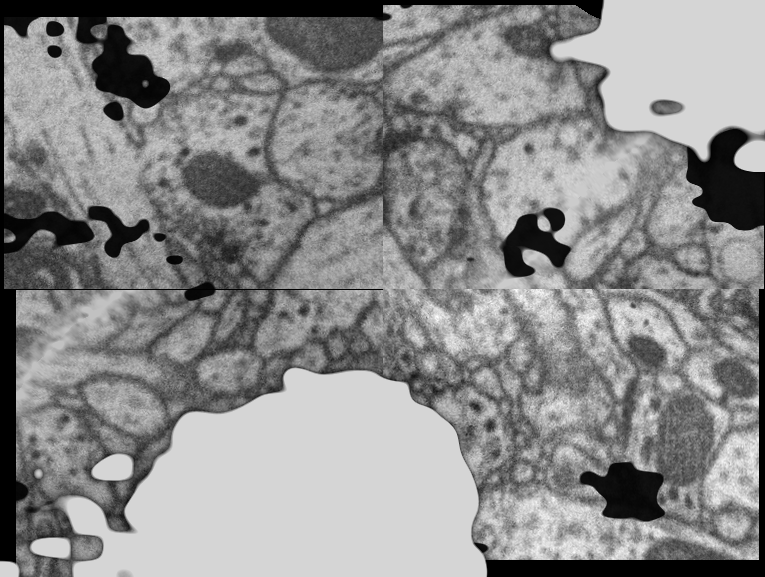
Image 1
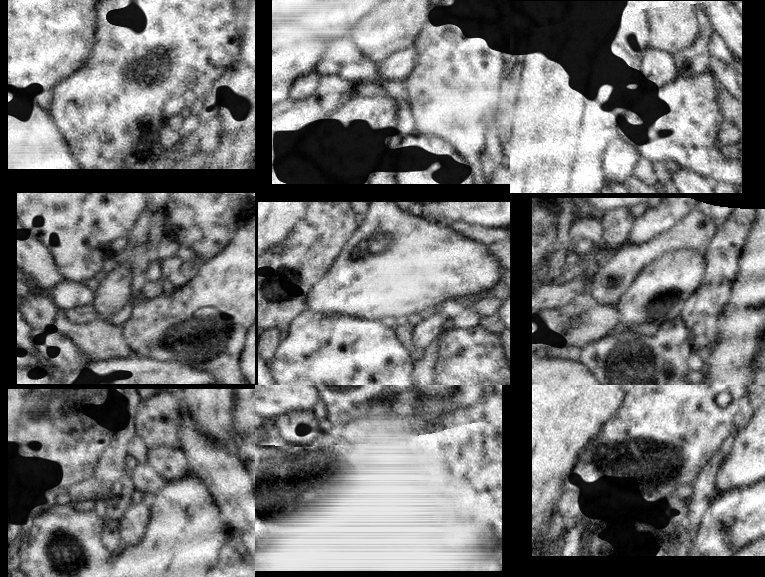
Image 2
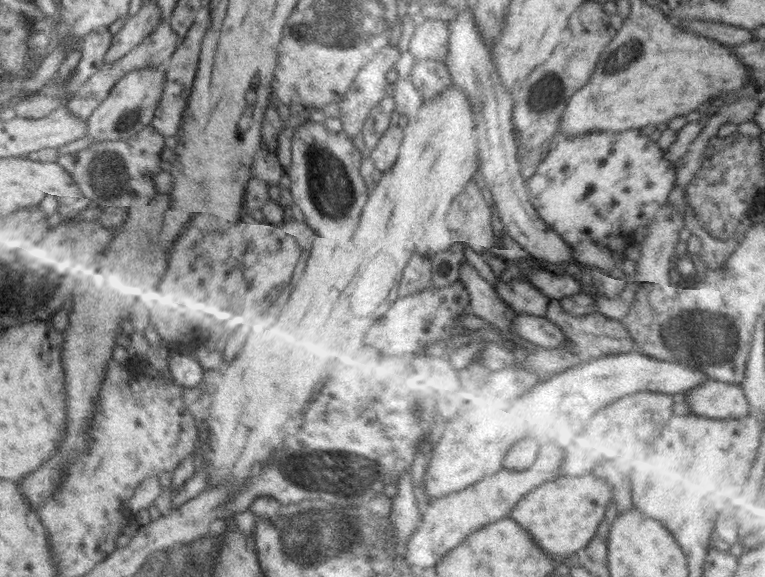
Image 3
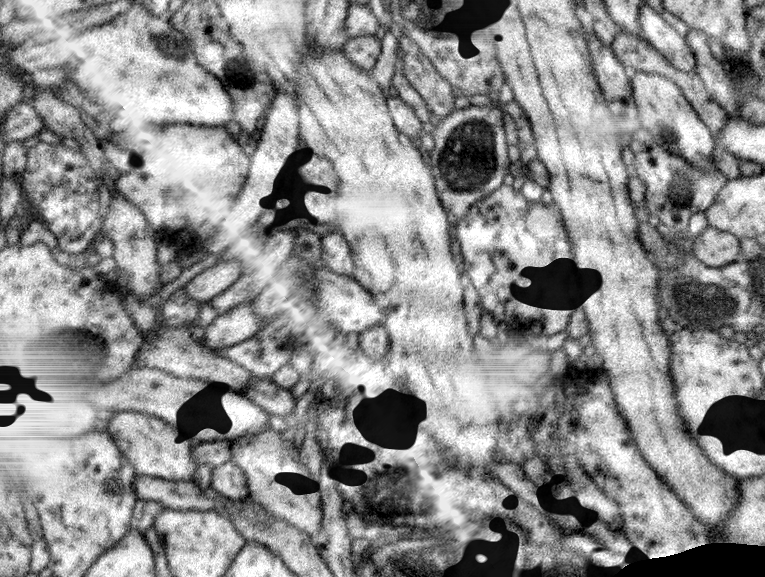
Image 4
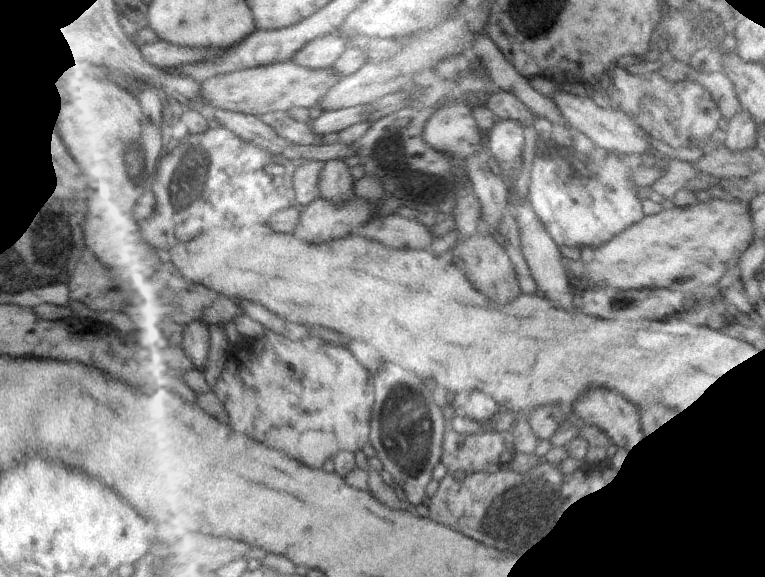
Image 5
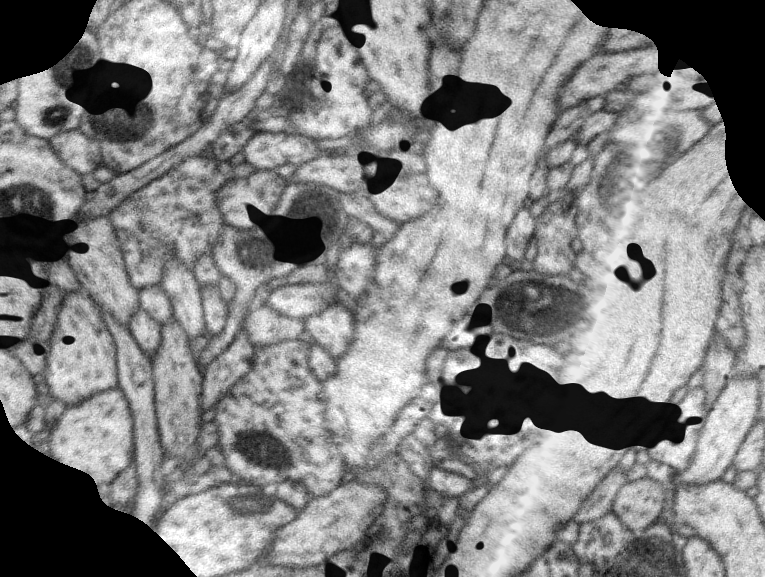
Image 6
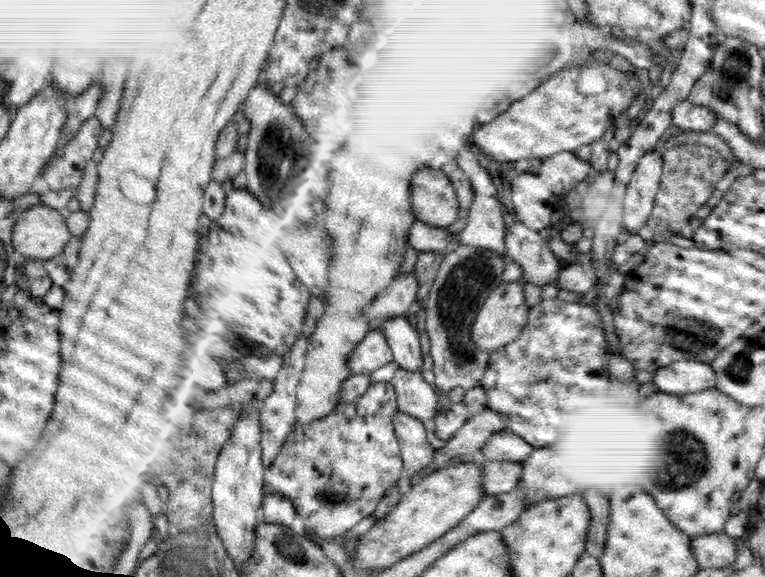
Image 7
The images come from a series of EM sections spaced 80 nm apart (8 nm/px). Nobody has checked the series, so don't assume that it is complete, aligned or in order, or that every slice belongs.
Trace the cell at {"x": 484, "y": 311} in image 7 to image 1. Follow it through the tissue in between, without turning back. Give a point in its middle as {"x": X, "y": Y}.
{"x": 185, "y": 343}

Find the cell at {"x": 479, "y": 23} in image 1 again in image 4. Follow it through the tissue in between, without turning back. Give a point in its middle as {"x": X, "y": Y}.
{"x": 139, "y": 66}

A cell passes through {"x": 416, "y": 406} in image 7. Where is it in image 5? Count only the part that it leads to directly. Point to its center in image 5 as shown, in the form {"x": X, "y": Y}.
{"x": 305, "y": 181}

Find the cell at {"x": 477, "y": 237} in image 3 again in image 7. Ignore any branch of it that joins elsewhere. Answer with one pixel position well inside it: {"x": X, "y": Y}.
{"x": 435, "y": 201}

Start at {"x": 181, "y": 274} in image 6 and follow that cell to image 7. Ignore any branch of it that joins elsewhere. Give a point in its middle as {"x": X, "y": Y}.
{"x": 471, "y": 437}

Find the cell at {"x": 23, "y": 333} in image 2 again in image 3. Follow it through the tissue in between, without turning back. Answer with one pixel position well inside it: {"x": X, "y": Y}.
{"x": 485, "y": 304}

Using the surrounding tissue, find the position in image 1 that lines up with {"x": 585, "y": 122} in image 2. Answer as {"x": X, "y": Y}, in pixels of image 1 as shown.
{"x": 15, "y": 50}

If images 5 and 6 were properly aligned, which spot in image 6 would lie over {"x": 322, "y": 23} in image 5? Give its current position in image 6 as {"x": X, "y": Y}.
{"x": 111, "y": 318}

